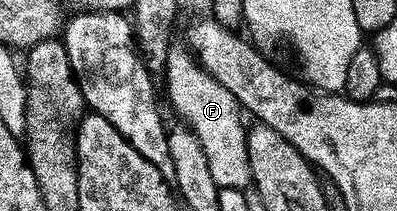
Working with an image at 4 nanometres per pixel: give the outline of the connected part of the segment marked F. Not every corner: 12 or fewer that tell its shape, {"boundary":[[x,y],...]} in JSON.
{"boundary":[[188,49],[163,77],[221,190],[253,186],[241,105]]}

